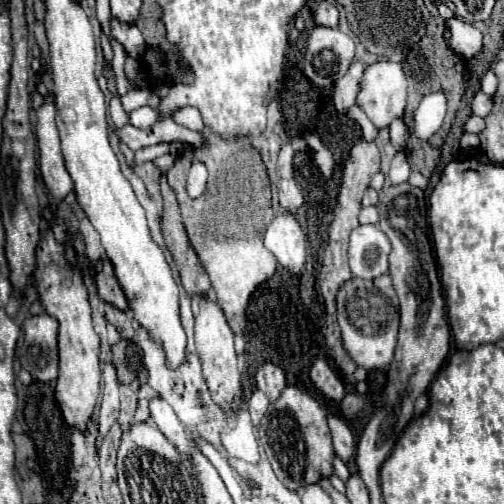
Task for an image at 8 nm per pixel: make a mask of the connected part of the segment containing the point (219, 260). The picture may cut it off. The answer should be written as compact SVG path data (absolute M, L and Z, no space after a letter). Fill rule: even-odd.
M203 128L203 134L205 146L193 148L193 154L181 154L175 166L167 172L167 180L171 190L177 194L189 244L211 280L217 304L223 308L231 330L237 336L247 336L249 300L253 292L277 270L277 260L263 246L265 226L273 218L269 176L261 156L253 150L247 138L221 140L207 128ZM193 160L201 160L209 170L207 192L197 200L189 198L185 190L187 170Z

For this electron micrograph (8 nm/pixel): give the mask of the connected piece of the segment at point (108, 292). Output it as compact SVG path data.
M103 258L103 270L99 274L95 274L95 284L97 284L97 292L99 292L101 300L117 306L119 310L129 312L129 302L125 298L125 292L121 290L121 284L117 282L113 266L107 258Z

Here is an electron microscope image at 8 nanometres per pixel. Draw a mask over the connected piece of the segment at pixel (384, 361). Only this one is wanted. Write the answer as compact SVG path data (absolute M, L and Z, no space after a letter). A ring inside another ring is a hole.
M381 274L373 280L353 276L349 282L341 284L335 302L341 340L345 342L345 350L349 350L349 356L357 362L357 366L363 366L367 370L389 366L393 360L399 330L399 300L391 286L391 276Z

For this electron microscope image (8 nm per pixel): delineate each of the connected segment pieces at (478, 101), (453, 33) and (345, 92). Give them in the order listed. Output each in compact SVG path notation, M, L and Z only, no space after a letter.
M479 90L479 92L475 94L475 98L473 98L473 114L485 118L485 116L491 112L491 106L493 106L491 96L487 96L487 94L483 94L483 92Z
M459 18L447 20L445 40L447 40L449 48L465 60L473 58L481 50L481 32L473 24L463 22Z
M353 62L351 68L343 78L337 80L335 92L333 92L333 104L339 114L347 114L355 106L355 98L359 92L359 80L363 76L365 64L363 62Z

